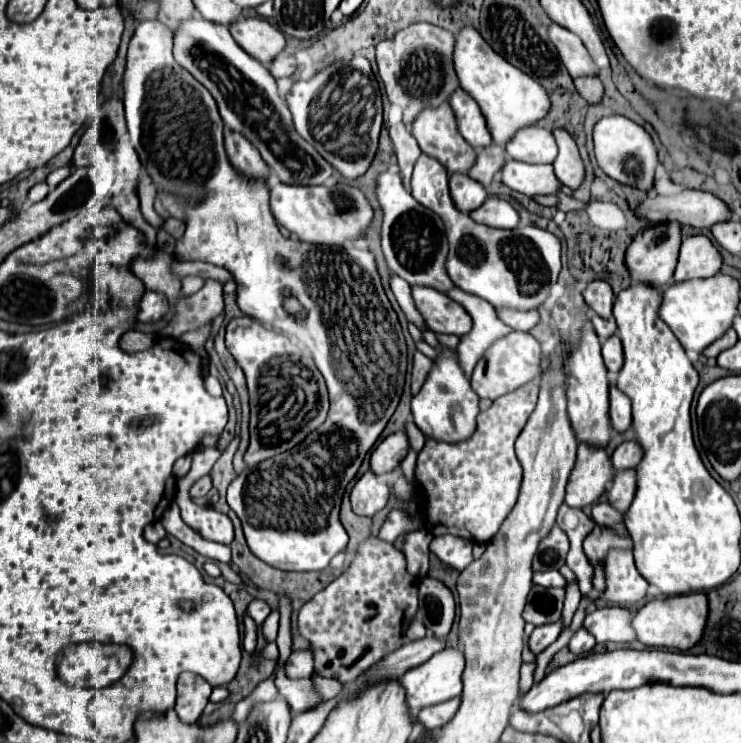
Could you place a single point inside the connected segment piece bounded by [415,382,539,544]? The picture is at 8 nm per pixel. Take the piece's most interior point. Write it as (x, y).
(469, 487)

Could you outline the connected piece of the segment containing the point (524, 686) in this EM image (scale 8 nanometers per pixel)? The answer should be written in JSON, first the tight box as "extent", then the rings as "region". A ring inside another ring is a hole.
{"extent":[521,662,535,694],"region":[[[529,662],[529,664],[523,664],[521,666],[521,692],[525,694],[531,686],[533,686],[533,672],[535,672],[535,662]]]}

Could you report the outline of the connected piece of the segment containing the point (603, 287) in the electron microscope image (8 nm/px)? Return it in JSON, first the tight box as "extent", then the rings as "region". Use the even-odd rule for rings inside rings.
{"extent":[583,280,613,318],"region":[[[593,280],[591,284],[587,284],[585,292],[583,292],[585,302],[601,316],[601,318],[609,318],[611,316],[611,308],[613,308],[613,290],[605,280]]]}

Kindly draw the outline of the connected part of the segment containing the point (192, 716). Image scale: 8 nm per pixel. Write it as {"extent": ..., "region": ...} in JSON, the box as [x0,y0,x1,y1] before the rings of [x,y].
{"extent":[175,672,211,724],"region":[[[185,672],[181,676],[179,688],[177,688],[177,704],[175,704],[175,712],[179,716],[181,722],[185,724],[195,724],[203,712],[203,708],[209,702],[211,696],[211,684],[205,682],[201,676]]]}

